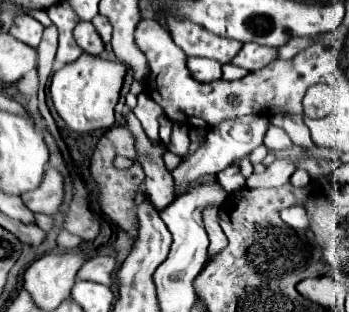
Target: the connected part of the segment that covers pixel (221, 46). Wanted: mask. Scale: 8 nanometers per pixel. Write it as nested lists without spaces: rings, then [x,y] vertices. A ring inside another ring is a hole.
[[[167,18],[169,32],[175,40],[175,44],[187,54],[187,56],[201,56],[201,58],[213,58],[221,64],[231,62],[231,58],[241,50],[241,42],[227,40],[221,36],[215,36],[201,26],[189,22],[189,20],[175,20]]]

